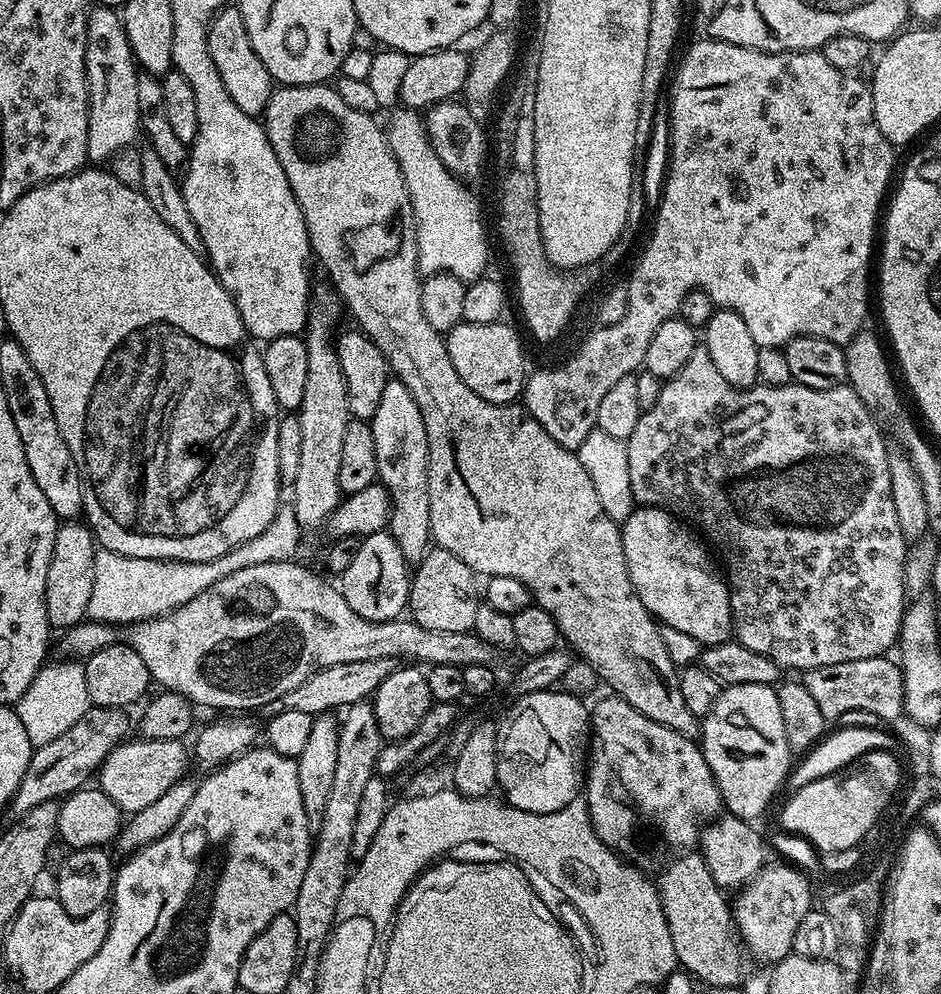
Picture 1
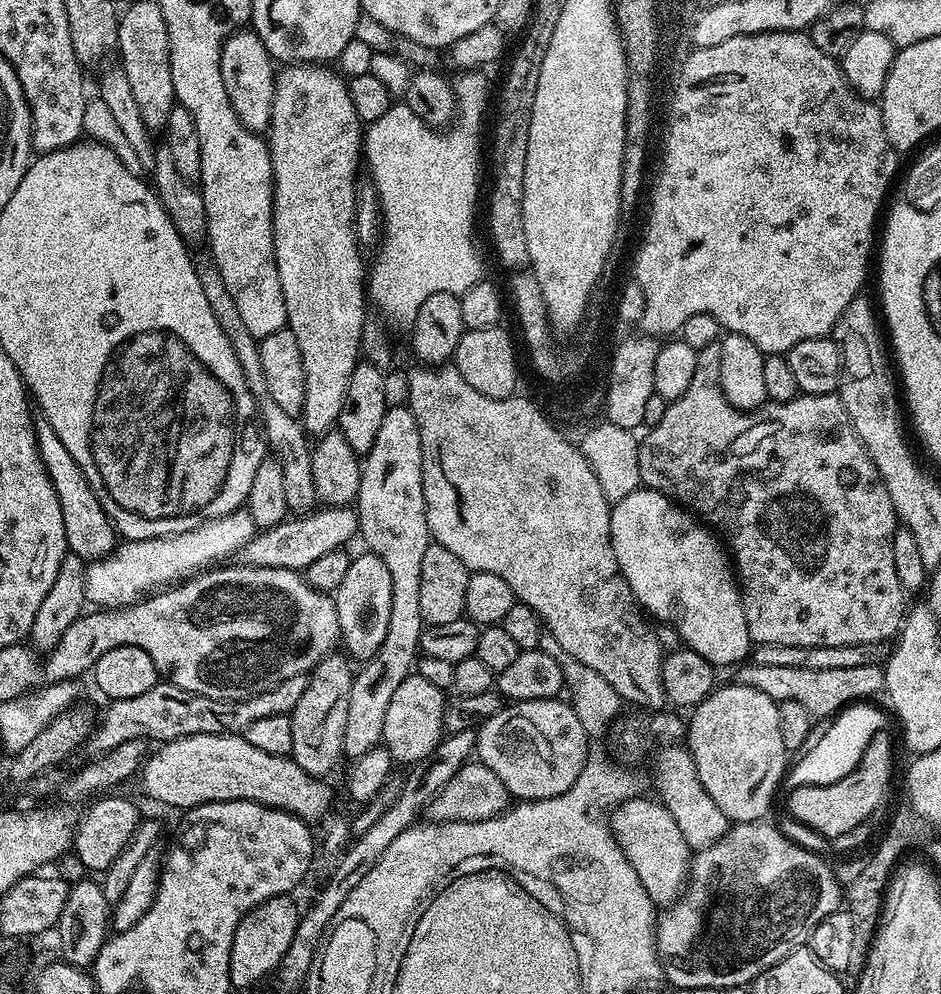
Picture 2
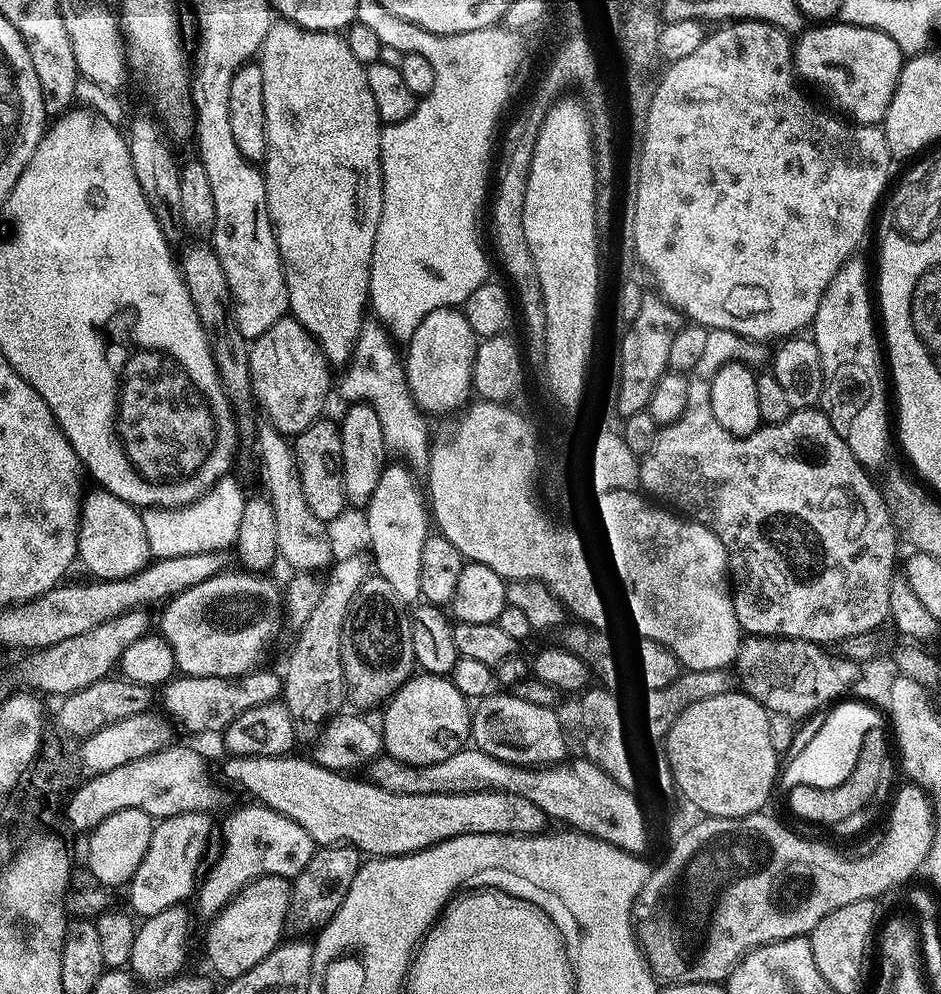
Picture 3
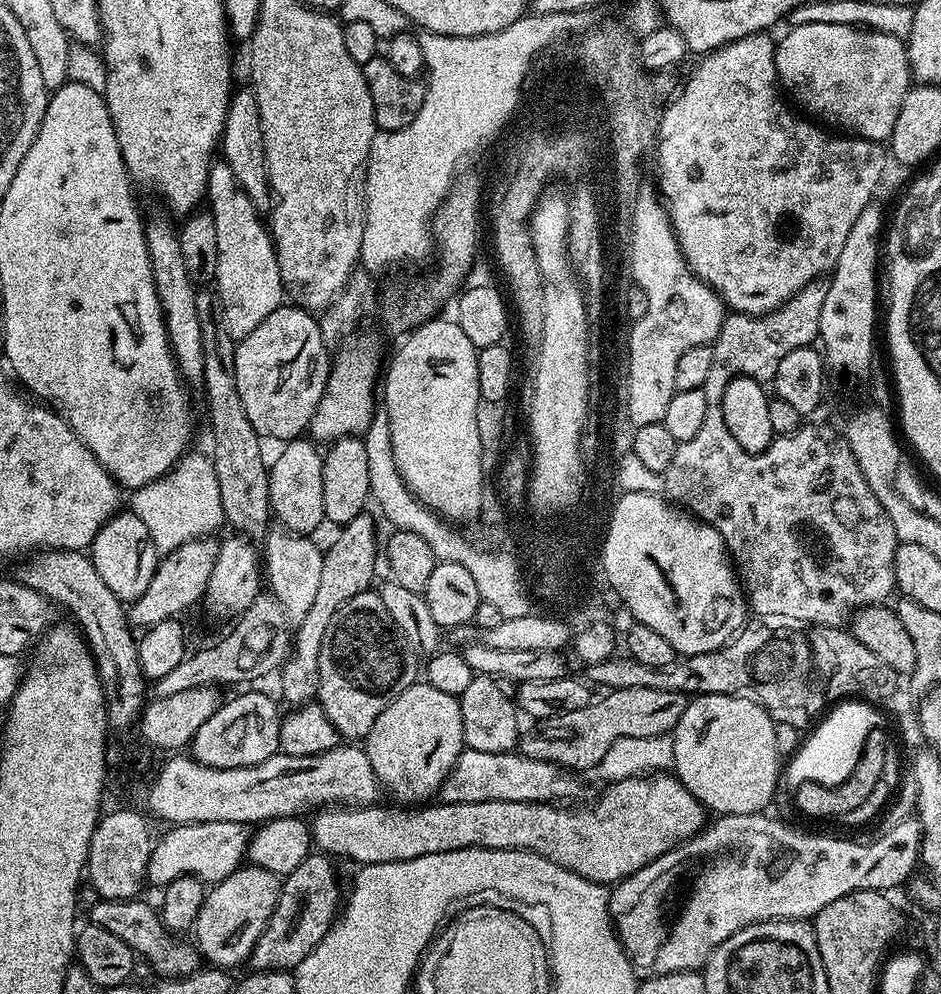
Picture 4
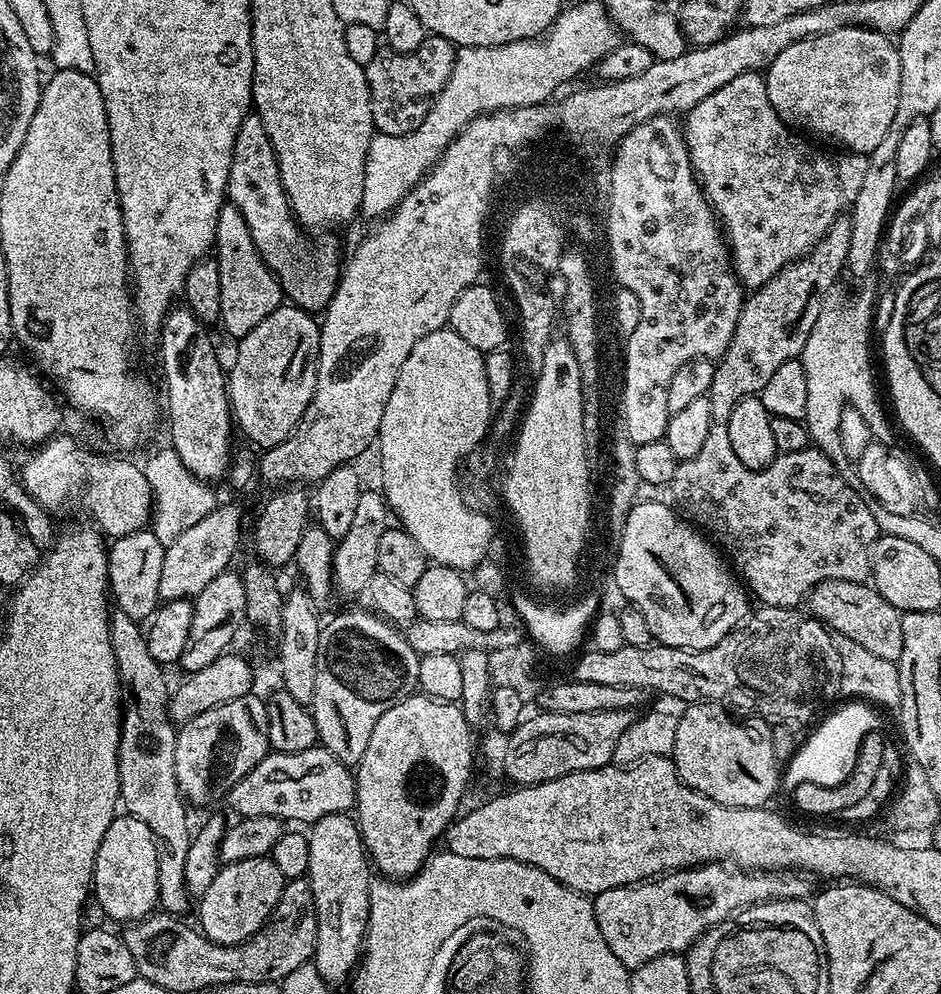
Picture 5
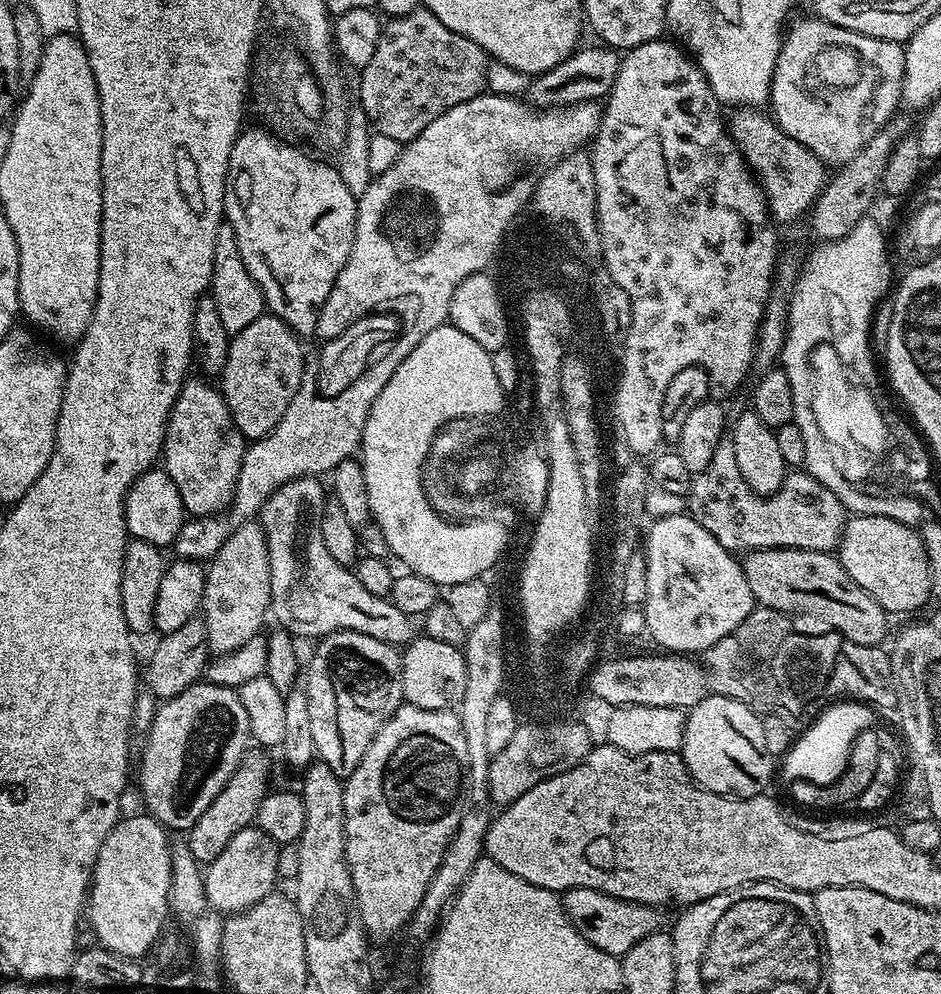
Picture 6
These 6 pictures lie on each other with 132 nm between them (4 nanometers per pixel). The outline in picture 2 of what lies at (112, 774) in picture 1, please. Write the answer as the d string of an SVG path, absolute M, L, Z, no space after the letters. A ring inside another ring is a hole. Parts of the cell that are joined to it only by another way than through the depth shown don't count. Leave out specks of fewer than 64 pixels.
M194 734L161 743L157 748L145 759L138 779L145 794L160 804L191 810L199 804L249 800L266 808L293 812L305 822L323 821L333 811L328 782L306 774L288 756L266 754L266 750L250 746L243 734Z

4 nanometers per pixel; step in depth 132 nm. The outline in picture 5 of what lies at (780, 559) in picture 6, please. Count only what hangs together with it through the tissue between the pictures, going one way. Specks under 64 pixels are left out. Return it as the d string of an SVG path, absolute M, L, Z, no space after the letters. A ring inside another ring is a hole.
M824 580L809 593L811 613L831 630L845 634L866 650L888 661L899 661L902 652L901 613L867 583Z

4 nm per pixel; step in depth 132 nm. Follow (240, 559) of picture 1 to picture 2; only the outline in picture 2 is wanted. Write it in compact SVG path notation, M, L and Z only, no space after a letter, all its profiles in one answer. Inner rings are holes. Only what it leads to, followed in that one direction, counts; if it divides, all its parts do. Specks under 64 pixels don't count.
M239 510L206 520L189 532L117 543L107 556L88 564L84 599L97 609L122 608L125 604L135 604L145 594L161 586L191 577L197 570L207 569L217 562L227 561L224 560L227 556L235 557L257 531L248 511Z

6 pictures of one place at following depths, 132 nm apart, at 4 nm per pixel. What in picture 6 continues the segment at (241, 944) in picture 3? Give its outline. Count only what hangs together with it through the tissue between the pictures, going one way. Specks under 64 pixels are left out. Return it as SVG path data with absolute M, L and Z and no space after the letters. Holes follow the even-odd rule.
M249 826L238 830L238 834L230 838L226 850L222 850L222 854L203 869L204 889L210 906L221 914L235 914L262 902L262 898L277 887L279 857L280 848L261 828Z

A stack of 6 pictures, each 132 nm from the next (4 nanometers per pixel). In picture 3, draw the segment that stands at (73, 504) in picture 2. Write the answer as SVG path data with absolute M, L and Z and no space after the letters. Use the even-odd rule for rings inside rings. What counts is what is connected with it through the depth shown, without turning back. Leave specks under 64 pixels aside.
M96 486L93 489L93 492L85 491L80 501L80 528L76 532L76 551L79 563L84 563L97 580L117 580L133 576L134 573L142 571L150 562L144 517L132 505L127 504L122 498L110 494L105 488Z

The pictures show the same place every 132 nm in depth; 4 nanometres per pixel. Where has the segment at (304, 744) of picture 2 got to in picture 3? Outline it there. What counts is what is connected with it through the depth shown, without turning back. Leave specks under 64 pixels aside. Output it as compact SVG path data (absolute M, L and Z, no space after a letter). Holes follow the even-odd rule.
M350 555L337 559L331 565L336 576L326 576L322 598L318 606L310 610L310 618L299 625L296 645L288 656L288 665L282 668L282 702L288 708L297 741L315 741L321 729L341 711L340 703L346 700L340 639L352 596L360 582L370 576L370 568L368 572L367 566L360 560L359 555ZM308 684L317 684L320 688L311 688Z

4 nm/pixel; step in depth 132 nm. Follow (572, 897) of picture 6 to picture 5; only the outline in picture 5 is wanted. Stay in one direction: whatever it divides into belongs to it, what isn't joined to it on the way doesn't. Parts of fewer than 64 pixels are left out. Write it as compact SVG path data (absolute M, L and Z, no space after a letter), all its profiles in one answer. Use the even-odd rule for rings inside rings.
M723 863L698 864L694 868L682 868L679 872L670 872L662 876L645 880L643 884L627 884L614 890L602 890L592 900L594 918L606 946L614 950L618 962L630 970L635 970L650 960L667 952L687 953L694 941L708 928L736 915L741 908L749 904L761 904L767 900L799 900L807 897L808 884L803 875L792 870L783 872L754 872L737 870Z

